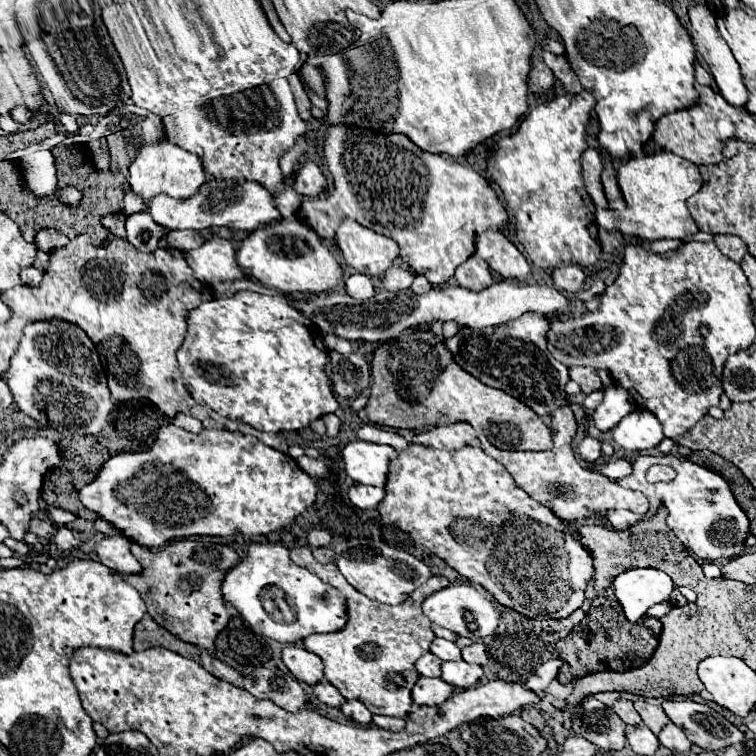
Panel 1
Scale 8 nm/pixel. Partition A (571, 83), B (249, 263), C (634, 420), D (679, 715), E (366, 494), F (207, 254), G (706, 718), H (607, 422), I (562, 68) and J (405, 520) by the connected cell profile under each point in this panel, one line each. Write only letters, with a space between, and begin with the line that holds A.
A I
B
C
D G
E
F
H
J

